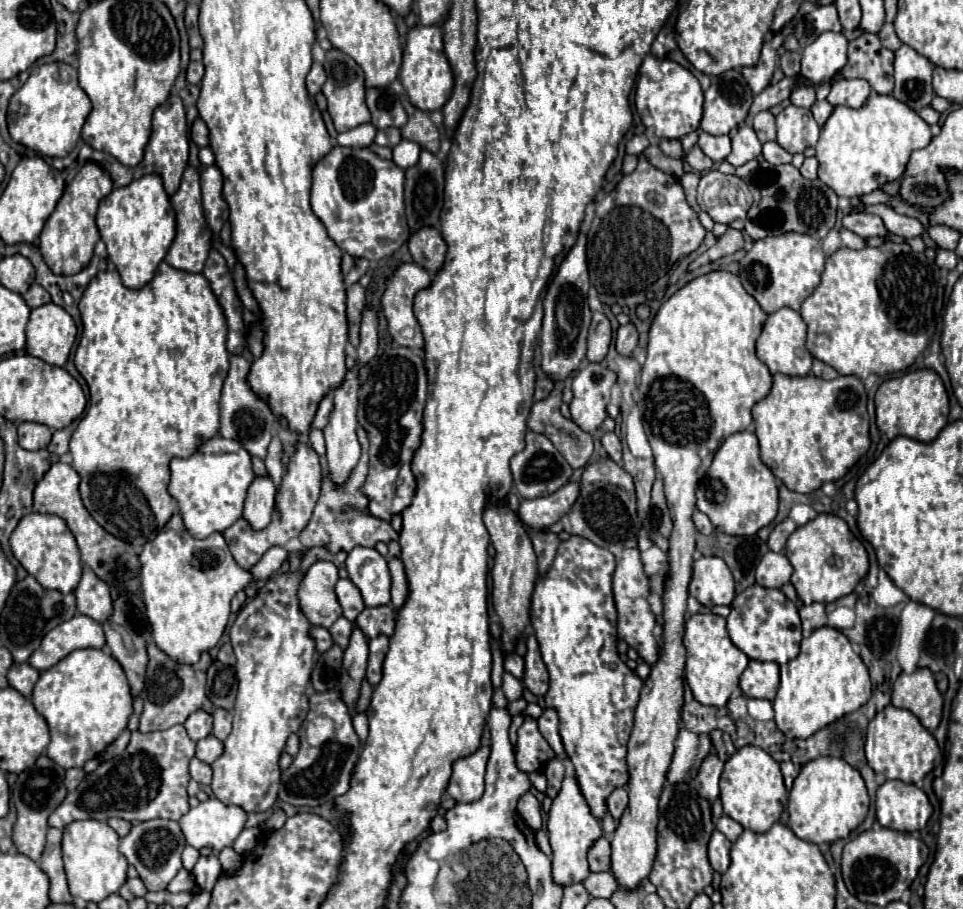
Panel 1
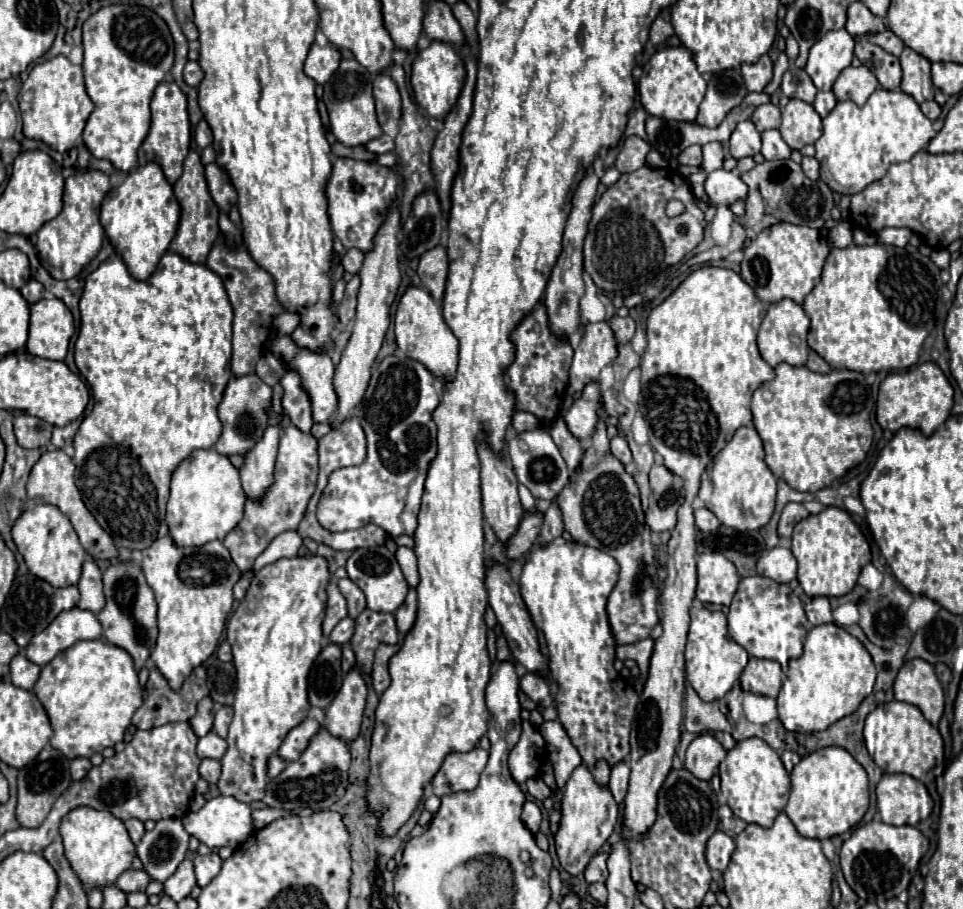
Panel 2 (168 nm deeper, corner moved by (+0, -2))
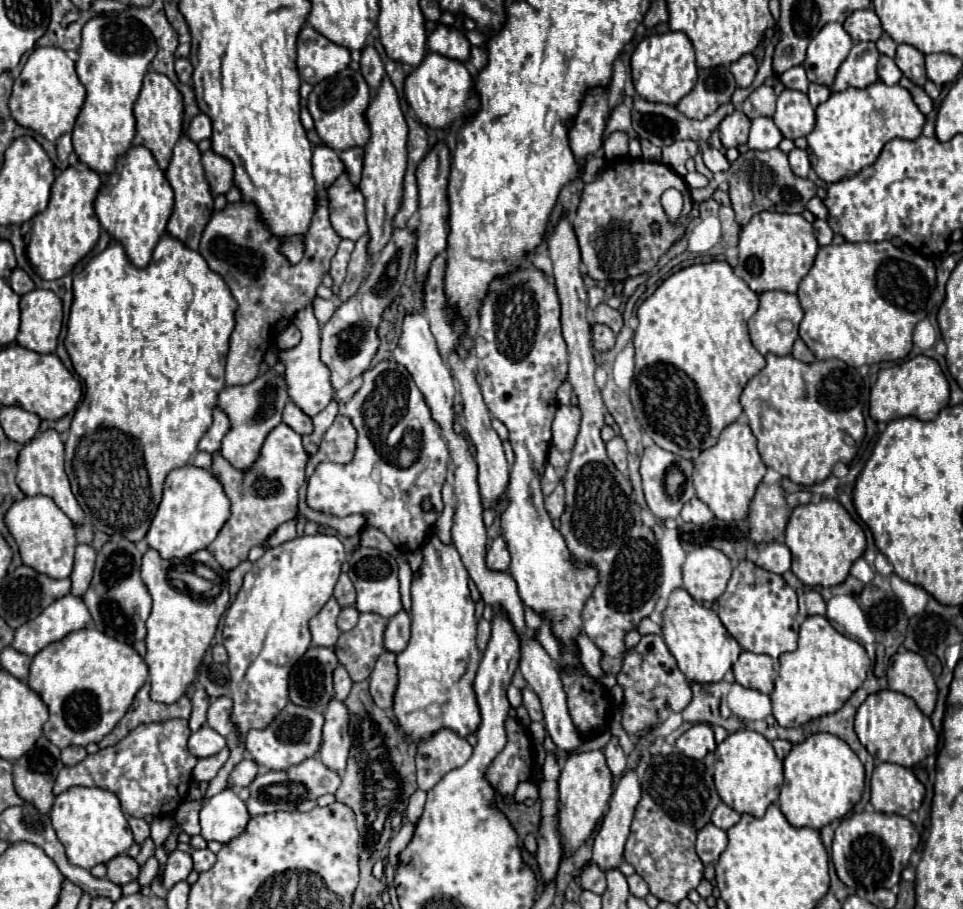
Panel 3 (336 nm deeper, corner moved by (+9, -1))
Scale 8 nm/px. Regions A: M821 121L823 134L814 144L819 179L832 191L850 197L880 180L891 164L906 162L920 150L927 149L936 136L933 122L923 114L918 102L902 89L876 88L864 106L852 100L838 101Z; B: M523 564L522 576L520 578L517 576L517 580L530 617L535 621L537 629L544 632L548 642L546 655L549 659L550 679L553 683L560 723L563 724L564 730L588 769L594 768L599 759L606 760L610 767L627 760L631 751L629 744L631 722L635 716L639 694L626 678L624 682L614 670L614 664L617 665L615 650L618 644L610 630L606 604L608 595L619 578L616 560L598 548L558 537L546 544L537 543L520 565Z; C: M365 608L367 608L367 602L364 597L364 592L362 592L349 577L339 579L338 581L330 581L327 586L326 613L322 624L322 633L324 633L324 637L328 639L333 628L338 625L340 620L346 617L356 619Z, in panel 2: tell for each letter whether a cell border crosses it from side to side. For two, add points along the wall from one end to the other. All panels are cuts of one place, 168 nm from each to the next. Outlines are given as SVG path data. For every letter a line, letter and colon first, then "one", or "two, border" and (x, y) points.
A: one
B: one
C: two, border (337, 581), (336, 585), (345, 600), (348, 616)

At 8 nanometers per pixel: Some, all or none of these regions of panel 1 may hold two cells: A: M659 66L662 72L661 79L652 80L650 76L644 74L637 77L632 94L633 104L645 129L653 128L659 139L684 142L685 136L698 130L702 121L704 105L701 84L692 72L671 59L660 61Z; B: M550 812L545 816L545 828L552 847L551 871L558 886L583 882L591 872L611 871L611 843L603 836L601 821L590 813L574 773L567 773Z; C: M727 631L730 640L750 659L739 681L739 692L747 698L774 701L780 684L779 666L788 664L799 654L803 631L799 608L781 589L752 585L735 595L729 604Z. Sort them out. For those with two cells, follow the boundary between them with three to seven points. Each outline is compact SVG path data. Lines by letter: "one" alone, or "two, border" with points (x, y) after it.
A: one
B: two, border (602, 835), (586, 852), (590, 873)
C: two, border (750, 660), (775, 661), (779, 665)

